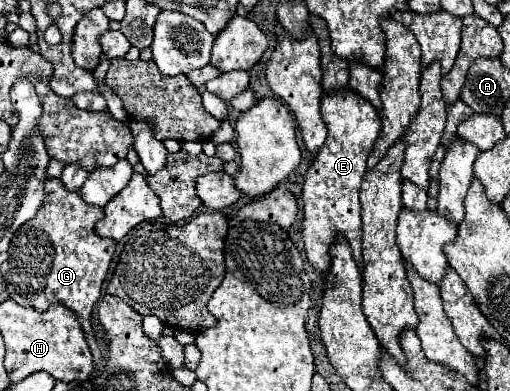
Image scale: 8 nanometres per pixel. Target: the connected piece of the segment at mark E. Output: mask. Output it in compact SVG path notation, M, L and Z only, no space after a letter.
M351 89L323 95L321 117L327 123L327 139L319 149L317 157L313 159L303 183L305 213L301 227L307 261L315 271L327 273L331 267L329 249L337 237L343 237L349 243L355 261L359 263L359 271L363 271L359 191L363 177L367 173L367 157L373 151L373 145L381 131L381 119L373 105L357 93L353 93Z

